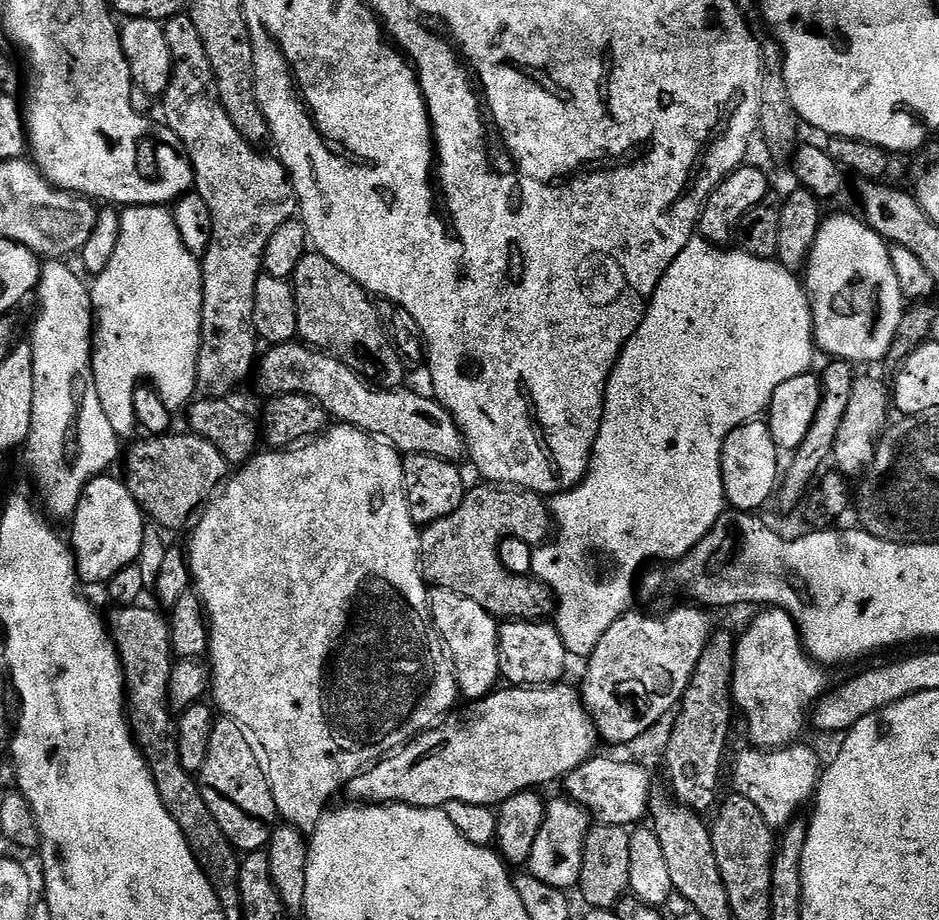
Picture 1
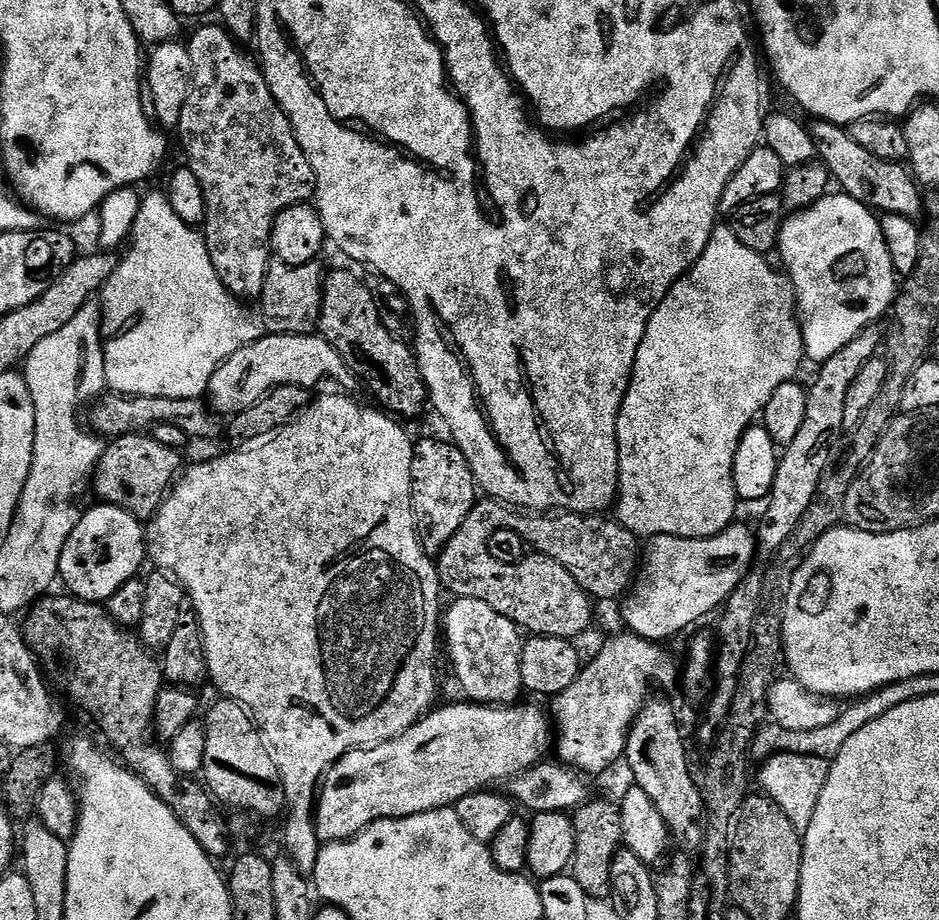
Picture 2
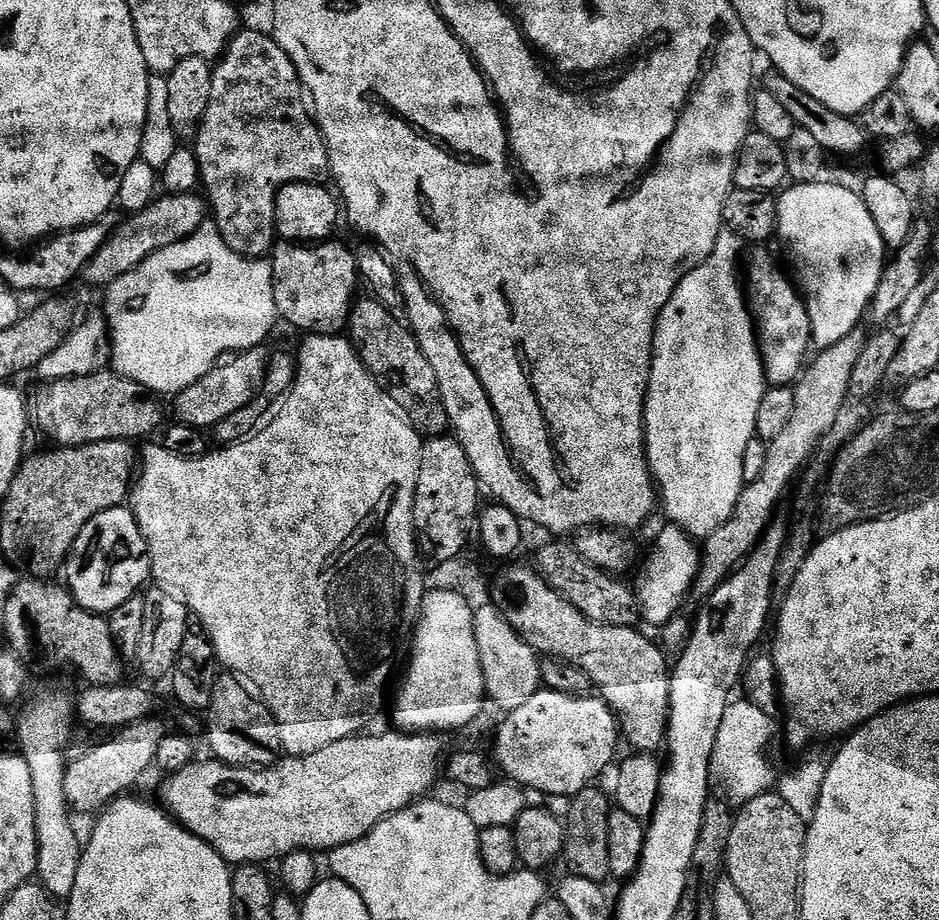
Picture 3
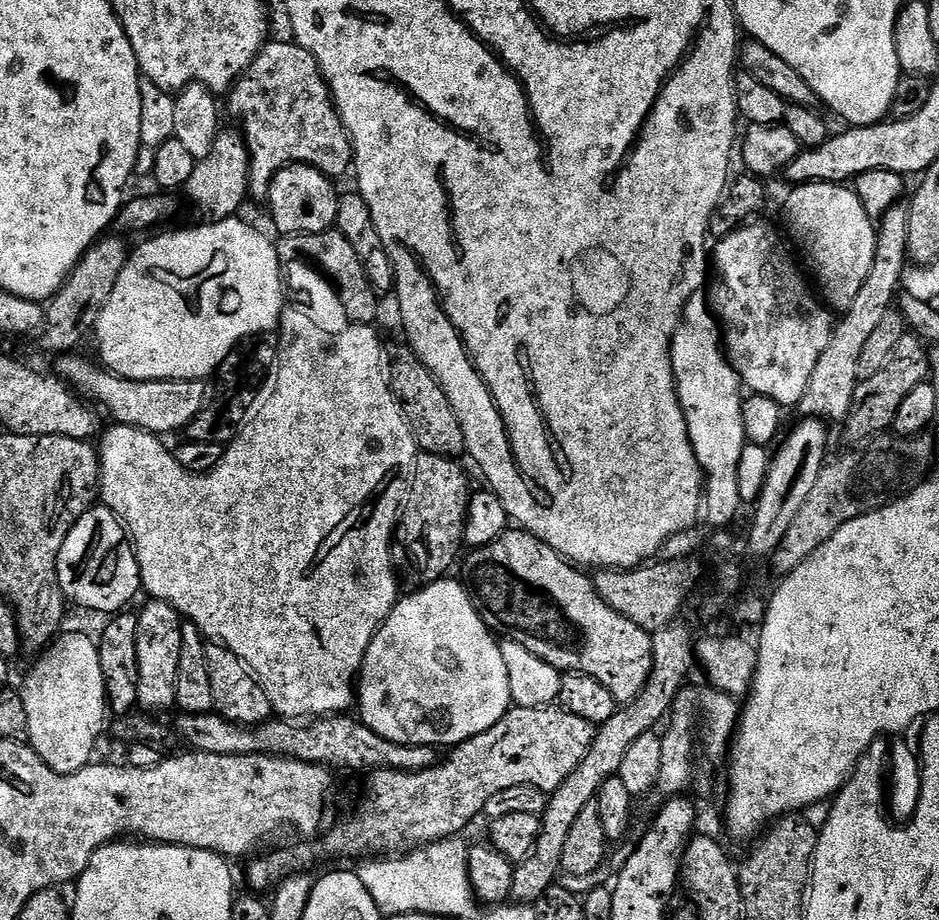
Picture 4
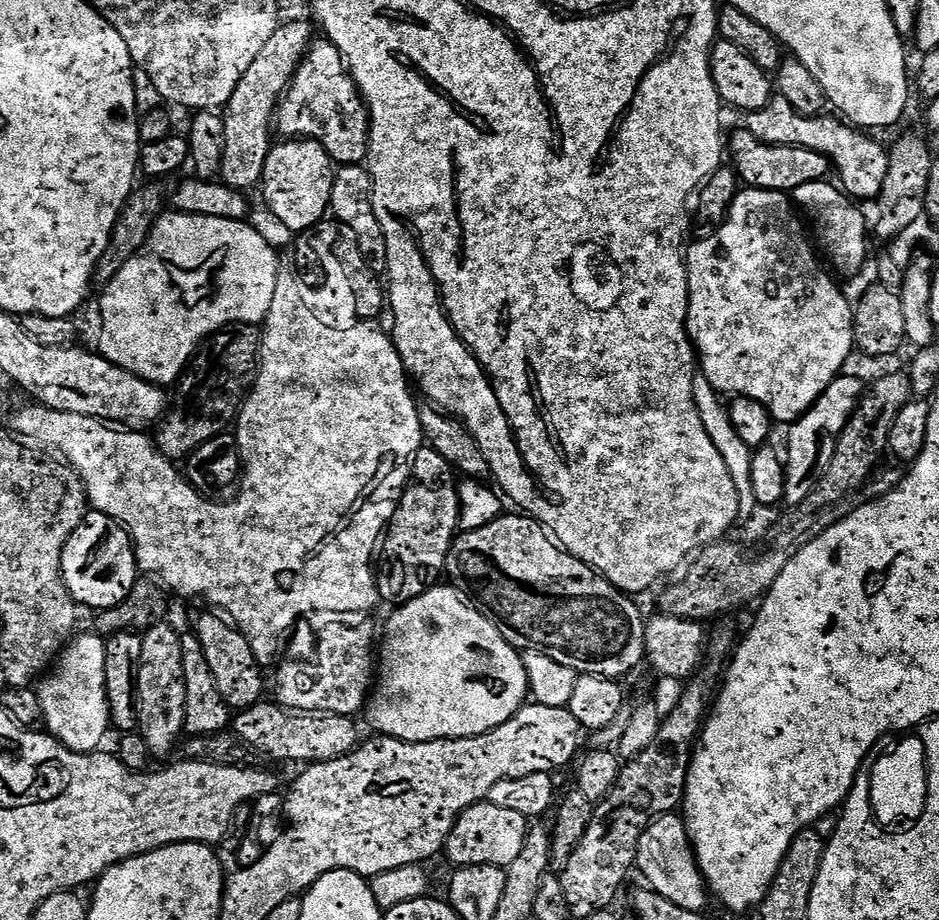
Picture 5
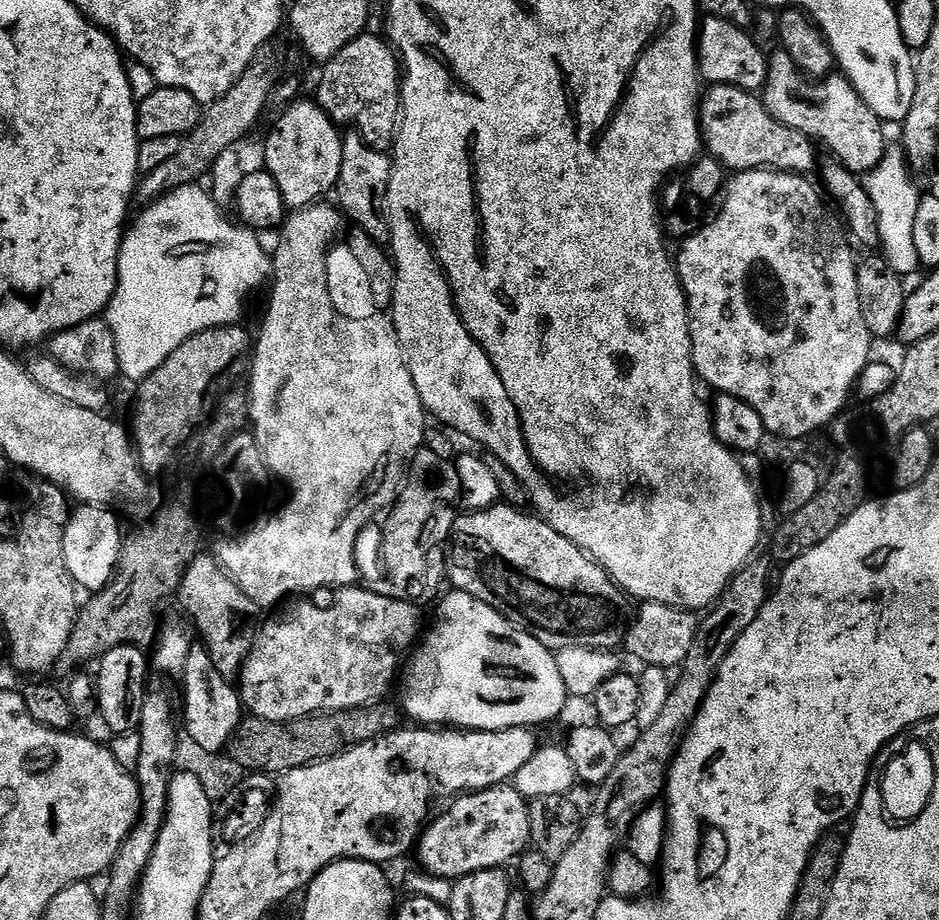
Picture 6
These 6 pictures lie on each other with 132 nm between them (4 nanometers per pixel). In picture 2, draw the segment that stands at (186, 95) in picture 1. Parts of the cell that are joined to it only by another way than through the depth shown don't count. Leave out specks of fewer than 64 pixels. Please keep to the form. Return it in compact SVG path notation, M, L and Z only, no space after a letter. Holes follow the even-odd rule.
M219 23L204 24L189 40L186 40L186 47L190 54L190 66L192 67L192 89L188 91L186 104L182 106L180 126L178 135L180 135L180 144L184 147L184 156L186 166L190 170L194 170L194 174L198 177L198 183L202 185L202 194L206 194L206 214L204 215L204 223L202 225L202 235L206 246L209 248L210 262L217 271L217 277L220 283L237 298L248 298L244 296L259 297L260 291L264 289L266 282L266 274L270 257L272 256L272 227L278 218L278 214L282 214L282 210L286 210L295 204L303 204L313 199L316 191L316 179L314 178L314 170L310 166L310 162L306 158L306 154L300 146L298 146L298 138L292 129L292 123L288 120L288 115L280 109L278 102L272 94L264 77L264 70L260 67L255 59L252 60L243 52L243 47L238 46L237 41L232 39L226 28Z

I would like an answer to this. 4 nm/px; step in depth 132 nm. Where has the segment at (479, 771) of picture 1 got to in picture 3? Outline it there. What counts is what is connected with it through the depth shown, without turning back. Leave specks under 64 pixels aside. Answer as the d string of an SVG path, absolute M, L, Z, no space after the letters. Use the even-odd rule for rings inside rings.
M391 731L381 736L357 734L303 758L277 759L276 763L262 769L193 762L165 779L168 781L160 792L164 799L162 804L181 828L206 842L232 866L264 866L267 860L279 862L292 852L303 850L320 854L320 851L341 848L374 830L378 822L392 813L401 812L427 797L436 784L436 775L439 772L441 775L445 752L439 735Z

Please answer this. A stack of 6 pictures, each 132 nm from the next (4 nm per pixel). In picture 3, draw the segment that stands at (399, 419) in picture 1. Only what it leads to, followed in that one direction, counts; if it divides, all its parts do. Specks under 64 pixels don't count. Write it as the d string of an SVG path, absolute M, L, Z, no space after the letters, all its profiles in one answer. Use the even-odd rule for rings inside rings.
M261 346L259 348L248 348L245 352L237 352L221 359L212 369L194 386L186 386L186 390L176 393L176 417L179 423L211 430L216 427L222 418L230 418L230 414L238 414L252 400L257 399L259 390L264 385L264 375L268 369L269 349Z

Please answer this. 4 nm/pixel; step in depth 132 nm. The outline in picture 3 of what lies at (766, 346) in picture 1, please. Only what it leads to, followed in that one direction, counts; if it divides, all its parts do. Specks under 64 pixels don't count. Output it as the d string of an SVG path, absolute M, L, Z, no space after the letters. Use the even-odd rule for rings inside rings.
M727 230L720 231L718 242L714 242L714 250L710 250L710 258L706 258L706 262L694 266L694 270L690 270L690 274L686 274L686 278L682 278L682 282L678 282L674 294L670 294L670 302L666 302L666 306L662 306L662 310L656 314L656 328L652 331L652 365L644 399L644 426L642 429L644 456L648 459L648 471L651 472L655 487L658 489L659 507L661 509L664 507L664 512L668 515L667 523L681 528L692 538L703 538L714 534L714 530L718 530L718 526L722 526L726 522L726 518L730 518L730 514L734 514L734 502L738 502L738 494L742 494L745 485L742 458L746 454L746 446L750 446L750 442L755 437L758 402L762 402L762 394L766 387L758 332L754 327L754 317L750 311L746 288L742 283L740 248L742 248L742 242L734 233Z

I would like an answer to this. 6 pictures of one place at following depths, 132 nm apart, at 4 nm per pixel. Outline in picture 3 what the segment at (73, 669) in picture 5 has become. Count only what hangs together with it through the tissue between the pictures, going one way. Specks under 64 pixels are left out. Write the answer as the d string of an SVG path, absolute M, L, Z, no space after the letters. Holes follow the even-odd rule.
M54 696L36 701L17 721L18 750L30 770L34 790L36 878L49 897L56 900L72 895L82 854L82 842L76 836L65 798L64 750L69 742L69 726L70 706Z

